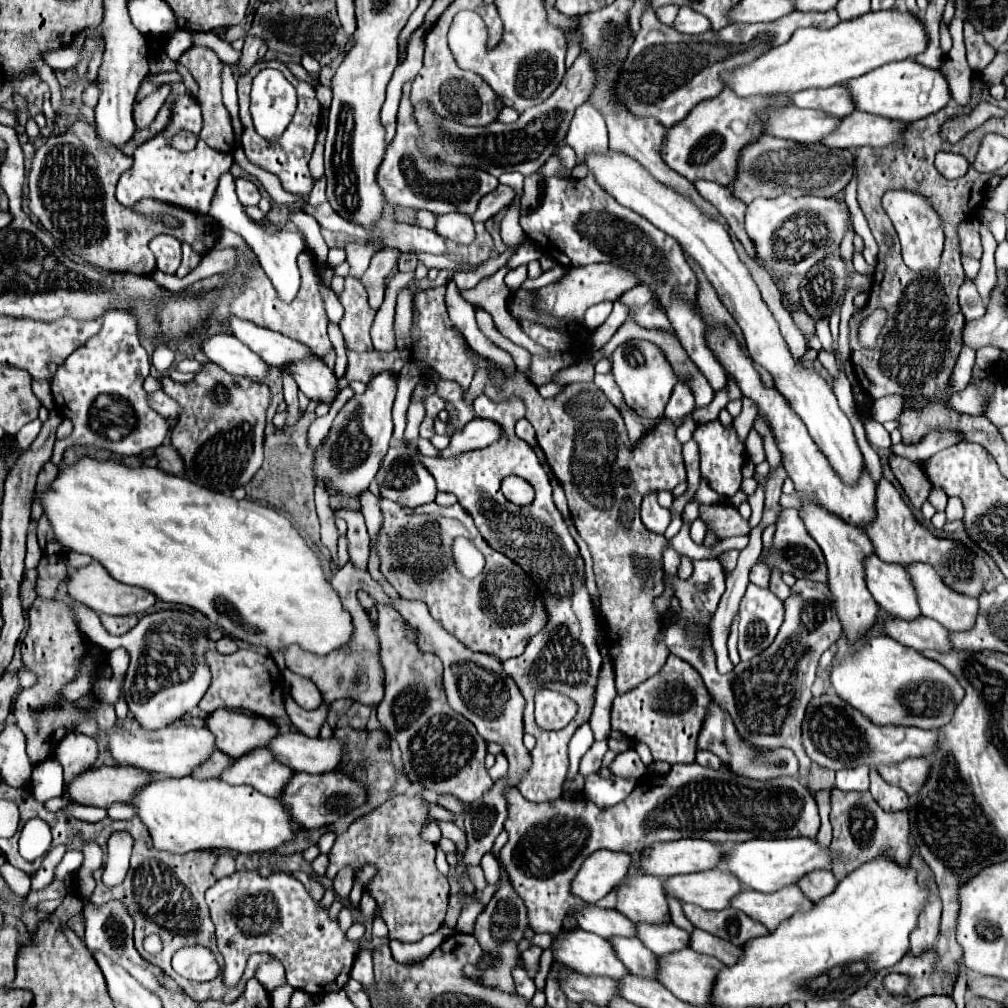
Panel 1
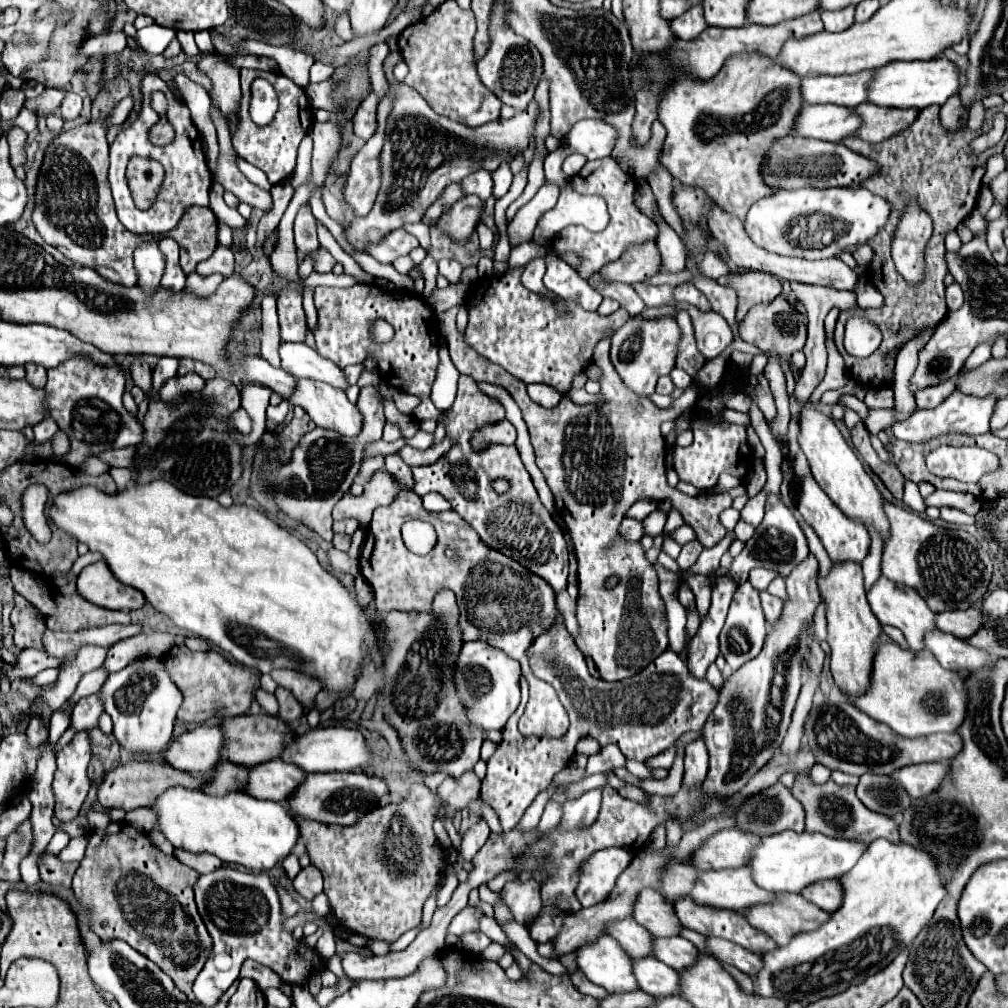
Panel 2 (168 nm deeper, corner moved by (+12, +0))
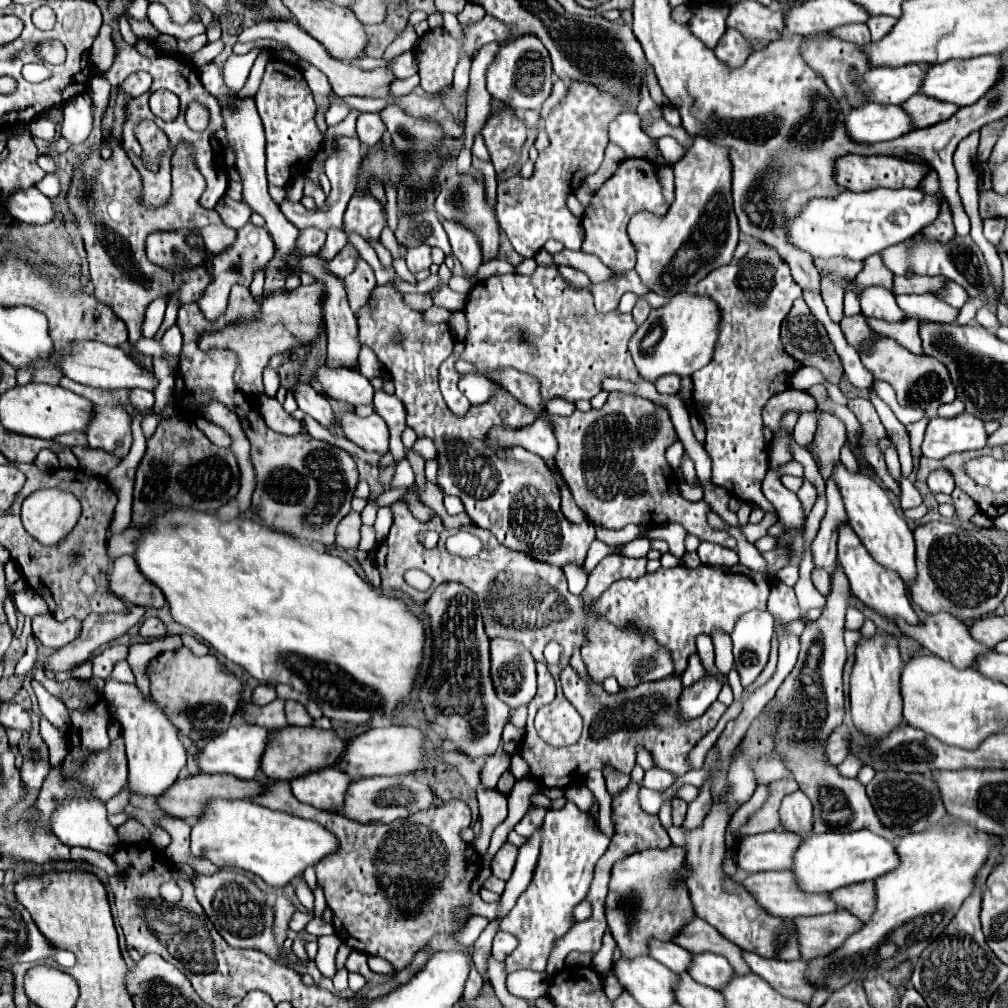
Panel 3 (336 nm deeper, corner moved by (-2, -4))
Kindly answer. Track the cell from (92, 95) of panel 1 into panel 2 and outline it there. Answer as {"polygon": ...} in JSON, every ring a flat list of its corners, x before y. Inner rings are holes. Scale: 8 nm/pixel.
{"polygon":[[68,91,62,105,60,105,60,111,62,111,62,119,70,121,70,119,76,119,80,115,80,109,82,109,82,97,76,95,74,91]]}

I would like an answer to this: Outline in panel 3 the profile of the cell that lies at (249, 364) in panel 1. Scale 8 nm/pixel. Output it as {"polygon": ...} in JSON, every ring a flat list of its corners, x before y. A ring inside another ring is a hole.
{"polygon":[[296,381,296,385,292,387,292,393,294,393,294,399,298,403,298,407,314,417,320,425,324,427,330,427,330,425,336,425,336,417,334,417,334,411,330,407,330,401,328,397,320,395,314,385,310,383,302,383,302,381]]}

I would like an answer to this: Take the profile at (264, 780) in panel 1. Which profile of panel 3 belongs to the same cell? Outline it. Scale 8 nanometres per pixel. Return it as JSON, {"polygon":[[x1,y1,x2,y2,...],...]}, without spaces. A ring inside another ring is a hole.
{"polygon":[[322,767,318,771,310,771,302,777,290,781,292,795,306,805,324,811,336,811,340,799,344,799,344,791,352,781,350,775,344,775,336,767]]}

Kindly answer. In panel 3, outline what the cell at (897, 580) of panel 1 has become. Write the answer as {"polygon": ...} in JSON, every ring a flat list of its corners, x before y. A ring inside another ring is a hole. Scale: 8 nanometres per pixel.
{"polygon":[[934,613,934,615,928,615,924,621,916,623,916,625,910,625,908,621,904,619,896,619,896,625,898,629,902,631,902,635,906,637,912,637,914,641,918,641,924,649,928,649,932,655,938,655,940,659,946,659,950,663,954,663,956,667,970,667,972,665,972,659,976,659,976,655,980,655,980,651,990,651,988,647,976,643,970,635,968,635,968,627,964,621,952,617,952,615,946,615,946,613]]}

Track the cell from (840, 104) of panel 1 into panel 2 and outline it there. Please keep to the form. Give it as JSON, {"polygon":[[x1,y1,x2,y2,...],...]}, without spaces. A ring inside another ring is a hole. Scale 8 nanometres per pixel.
{"polygon":[[860,71,854,75,814,75,802,79,804,103,834,103,842,107,856,107,866,101,866,87,874,71]]}

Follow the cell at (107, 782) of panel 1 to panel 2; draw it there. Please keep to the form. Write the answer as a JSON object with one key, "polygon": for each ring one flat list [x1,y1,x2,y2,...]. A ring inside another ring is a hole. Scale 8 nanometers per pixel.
{"polygon":[[132,761,126,765,118,765,110,773,104,775,104,781,98,787,98,801,104,809,124,809,132,811,136,807,154,807,158,795,162,795,166,789,182,785,188,789,200,789,202,783,208,783,210,775,192,775,186,771,178,771,170,767,168,763,158,761]]}

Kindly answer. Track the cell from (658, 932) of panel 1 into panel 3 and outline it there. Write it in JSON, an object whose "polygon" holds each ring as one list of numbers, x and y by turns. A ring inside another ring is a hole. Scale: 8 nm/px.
{"polygon":[[706,951,706,953,694,953,692,955,688,973,692,979,696,979,698,983,702,983,706,987,722,989,728,983,734,969,726,957]]}

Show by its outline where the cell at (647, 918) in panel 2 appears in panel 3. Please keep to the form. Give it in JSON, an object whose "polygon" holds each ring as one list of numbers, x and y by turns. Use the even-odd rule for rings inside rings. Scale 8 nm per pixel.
{"polygon":[[696,915,672,941,690,953,712,951,712,953,724,955,738,975,750,973,750,967,744,963,744,959,740,959,742,949,736,947,734,943,728,943,712,925,708,925,706,921,702,921]]}

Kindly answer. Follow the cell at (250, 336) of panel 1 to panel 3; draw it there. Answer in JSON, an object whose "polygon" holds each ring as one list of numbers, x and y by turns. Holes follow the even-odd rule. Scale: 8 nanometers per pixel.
{"polygon":[[320,365,314,371,314,381,326,397,346,401,352,407,358,407,360,403,372,403,374,397,370,381,358,371,350,371,344,367]]}

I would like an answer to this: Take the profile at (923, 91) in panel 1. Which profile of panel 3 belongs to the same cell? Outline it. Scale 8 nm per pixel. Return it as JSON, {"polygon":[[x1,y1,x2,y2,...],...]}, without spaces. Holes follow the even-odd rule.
{"polygon":[[994,55,960,59,960,61,952,59,948,63,928,67,928,71,922,79,922,85,920,85,920,93,926,97,932,97,932,99,938,99,938,101,954,103,958,107,972,105,988,91,988,87,992,87,992,83,996,83,998,73,1000,73,1000,59]]}

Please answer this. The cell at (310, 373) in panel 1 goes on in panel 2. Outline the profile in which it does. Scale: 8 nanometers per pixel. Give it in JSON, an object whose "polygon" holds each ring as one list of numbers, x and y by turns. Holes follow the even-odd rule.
{"polygon":[[298,379,296,393,288,400,292,405,300,405,312,421,340,435,354,437,362,431,362,415,356,405,352,405,344,391,338,391,326,383]]}

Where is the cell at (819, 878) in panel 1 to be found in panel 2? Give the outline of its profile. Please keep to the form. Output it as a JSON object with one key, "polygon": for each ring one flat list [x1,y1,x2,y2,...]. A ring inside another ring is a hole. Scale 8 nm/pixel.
{"polygon":[[838,879,818,881,818,883,812,883,810,887,804,887,802,897,818,905,820,909,834,913,842,905,842,885,838,883]]}

